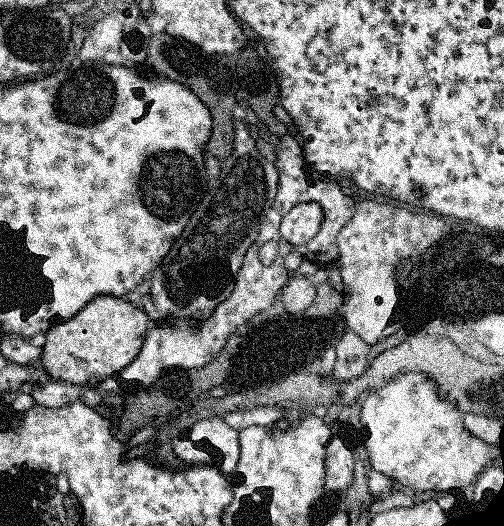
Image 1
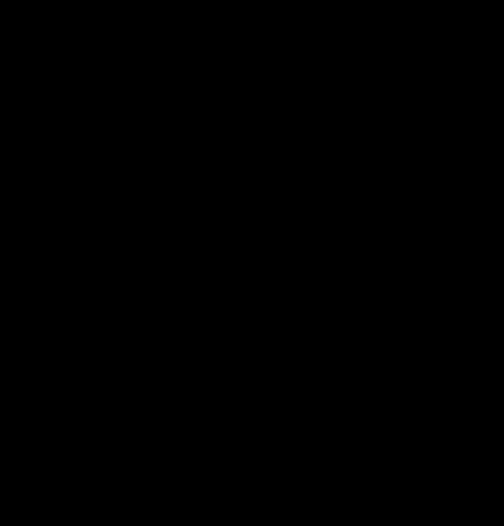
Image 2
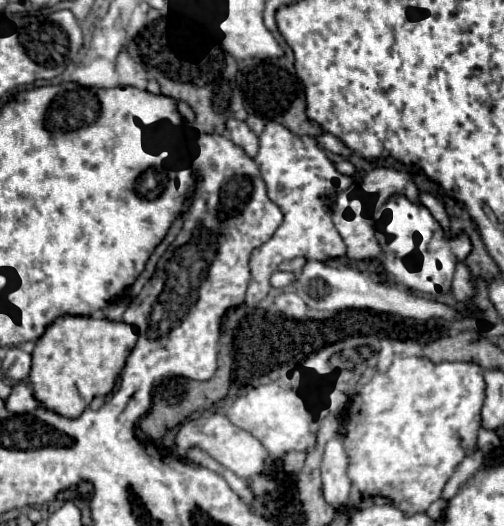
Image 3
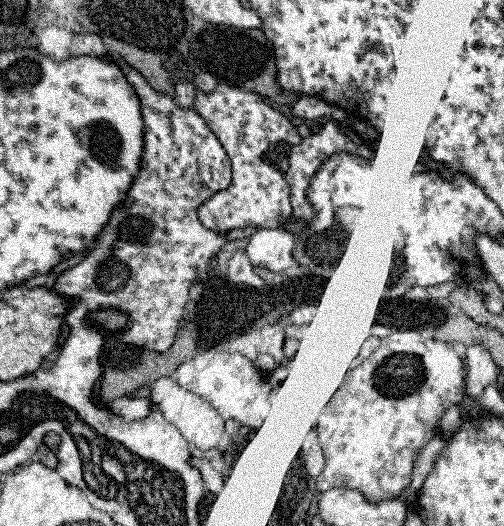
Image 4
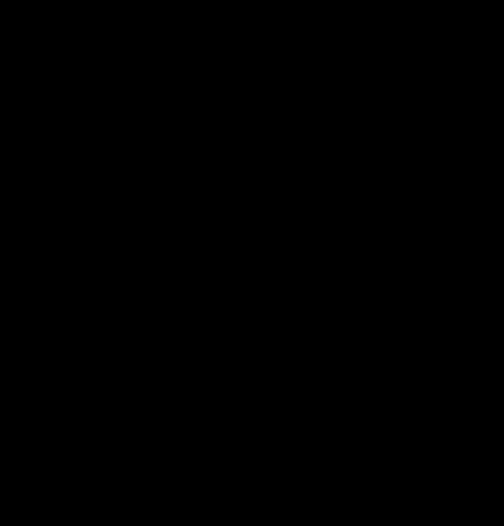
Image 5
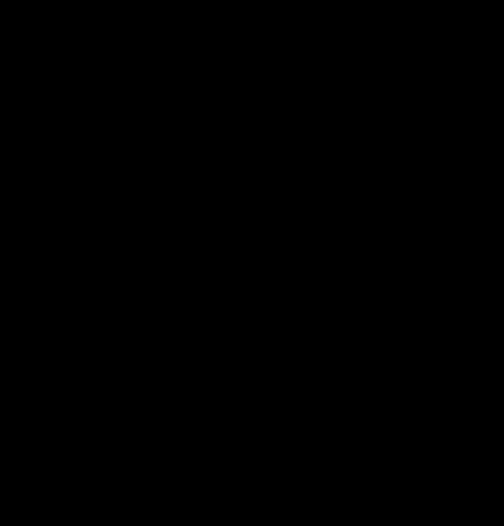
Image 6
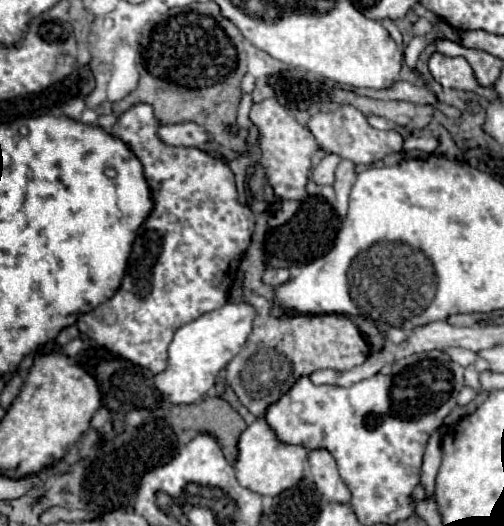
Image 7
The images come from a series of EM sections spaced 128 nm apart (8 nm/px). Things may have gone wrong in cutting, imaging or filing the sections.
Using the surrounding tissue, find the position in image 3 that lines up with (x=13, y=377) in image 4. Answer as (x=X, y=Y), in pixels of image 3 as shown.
(x=64, y=418)

